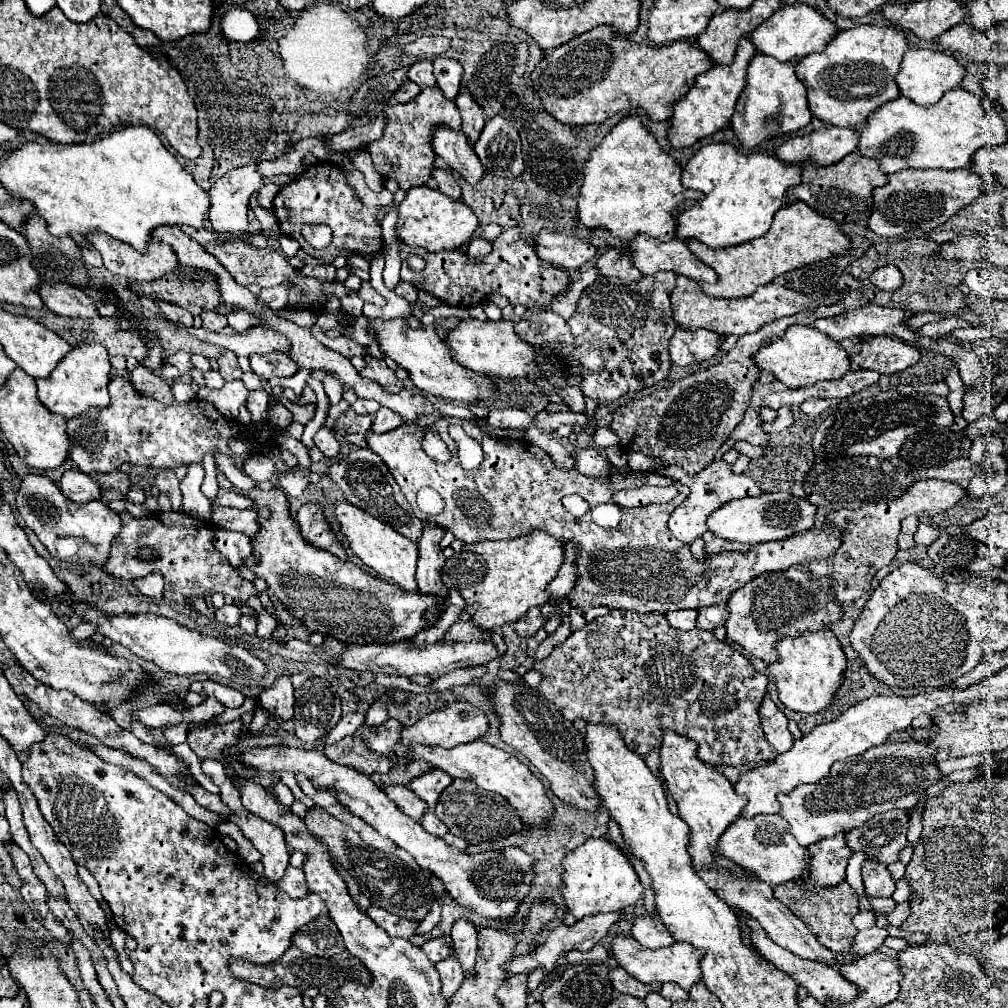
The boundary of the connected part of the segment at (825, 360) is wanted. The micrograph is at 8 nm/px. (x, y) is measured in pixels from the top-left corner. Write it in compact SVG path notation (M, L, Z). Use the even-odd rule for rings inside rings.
M791 325L787 327L783 337L777 337L767 345L763 345L753 355L753 363L759 367L759 371L771 373L777 381L785 383L789 389L799 389L799 387L815 385L819 381L839 379L851 367L849 355L837 341L815 331L813 327L803 327L803 325Z

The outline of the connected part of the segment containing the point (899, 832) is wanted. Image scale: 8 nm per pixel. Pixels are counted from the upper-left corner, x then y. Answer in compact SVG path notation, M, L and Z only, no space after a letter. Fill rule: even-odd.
M891 809L877 815L863 827L845 833L845 841L851 849L865 851L869 859L889 865L899 859L899 853L907 845L909 821L911 815L905 809Z

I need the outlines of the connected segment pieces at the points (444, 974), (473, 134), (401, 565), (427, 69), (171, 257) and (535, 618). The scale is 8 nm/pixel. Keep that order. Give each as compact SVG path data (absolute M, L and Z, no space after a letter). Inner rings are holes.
M451 955L449 959L443 959L441 963L435 965L439 975L441 975L441 983L443 983L443 997L449 999L463 983L463 975L461 975L461 965L457 963L457 955Z
M461 87L459 95L455 97L455 103L457 103L461 119L463 119L463 133L469 137L469 143L475 143L485 125L485 115L483 115L481 107L477 107L473 95L469 95L469 91L465 91L465 87Z
M347 501L337 503L335 507L337 521L341 523L341 531L349 541L353 553L371 569L375 569L383 579L399 585L405 591L417 591L415 583L415 565L417 565L417 543L409 541L387 523L375 519L373 515L349 505Z
M431 59L417 61L415 65L411 65L407 77L409 77L411 81L415 81L419 87L433 85L433 83L435 83L435 75L433 75L433 61L431 61Z
M89 235L87 237L93 247L101 253L103 265L127 281L153 281L161 279L161 275L175 271L179 267L177 253L159 239L153 239L149 243L149 249L145 255L137 253L127 243L121 243L109 235Z
M533 607L529 609L529 613L525 613L525 617L521 617L517 623L515 623L515 631L523 637L533 637L545 623L545 617L541 613L539 607Z

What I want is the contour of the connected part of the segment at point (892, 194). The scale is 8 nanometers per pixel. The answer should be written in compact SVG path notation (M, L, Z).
M903 169L899 173L893 173L889 177L889 183L883 187L875 187L873 191L873 215L867 221L867 227L875 231L877 235L885 237L925 237L927 233L933 231L933 223L945 223L953 213L959 209L967 207L973 203L977 197L983 195L983 179L977 179L973 171L967 169L957 169L957 171L947 171L947 169Z

